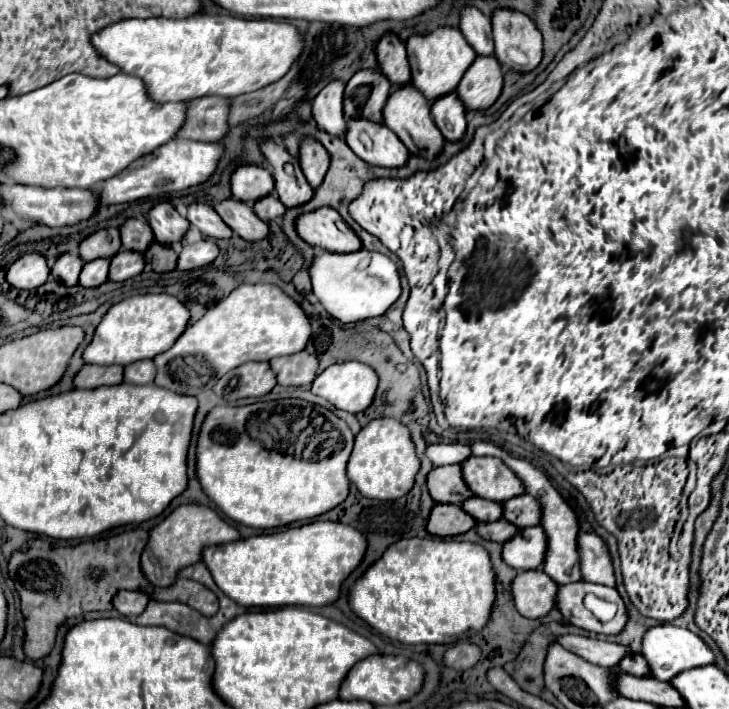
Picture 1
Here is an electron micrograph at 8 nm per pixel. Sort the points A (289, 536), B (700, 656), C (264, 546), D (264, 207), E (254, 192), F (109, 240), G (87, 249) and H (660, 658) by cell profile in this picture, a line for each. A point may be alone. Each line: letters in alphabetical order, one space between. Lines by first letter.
A C
B H
D
E
F G

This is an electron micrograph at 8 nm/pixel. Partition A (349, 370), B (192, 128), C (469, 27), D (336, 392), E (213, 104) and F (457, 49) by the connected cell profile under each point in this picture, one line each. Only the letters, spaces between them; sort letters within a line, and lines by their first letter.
A D
B E
C
F

